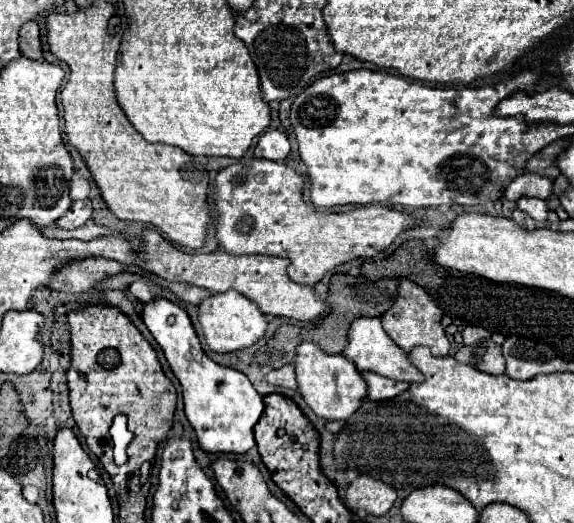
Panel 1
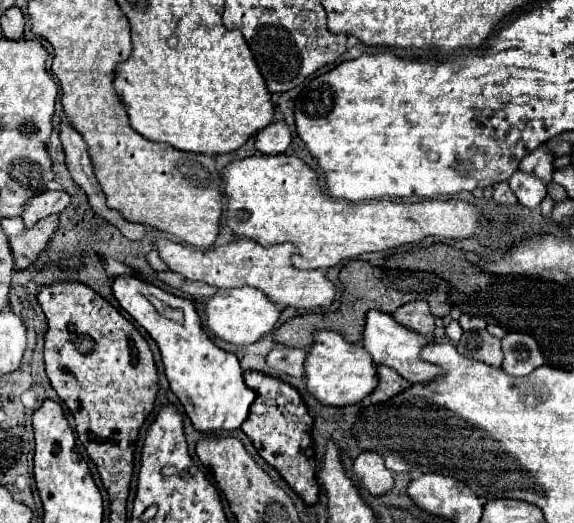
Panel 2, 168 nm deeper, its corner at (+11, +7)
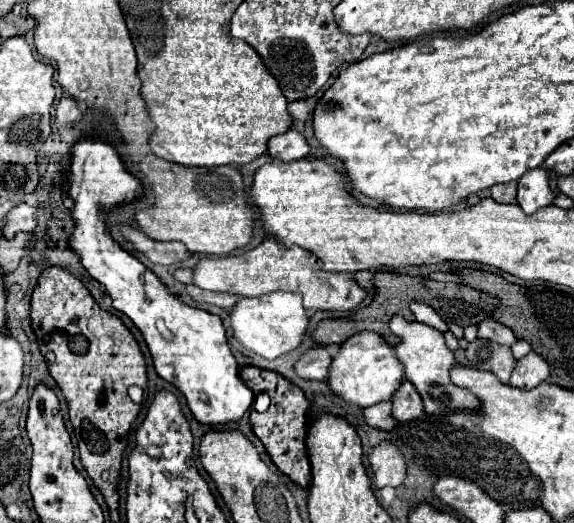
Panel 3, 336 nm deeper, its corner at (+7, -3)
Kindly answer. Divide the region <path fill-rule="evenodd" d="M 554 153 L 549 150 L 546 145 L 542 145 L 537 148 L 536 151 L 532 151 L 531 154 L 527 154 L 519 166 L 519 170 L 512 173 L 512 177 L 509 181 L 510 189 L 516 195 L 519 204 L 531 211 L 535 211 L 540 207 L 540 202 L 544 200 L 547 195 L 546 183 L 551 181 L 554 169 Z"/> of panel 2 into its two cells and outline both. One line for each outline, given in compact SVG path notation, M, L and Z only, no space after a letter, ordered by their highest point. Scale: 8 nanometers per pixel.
M542 145L521 160L519 170L532 174L543 180L544 183L548 183L551 181L553 172L555 171L554 161L554 153L546 145Z
M521 170L512 173L509 186L516 195L517 200L519 200L519 204L531 211L538 209L540 202L547 195L546 183L543 180Z

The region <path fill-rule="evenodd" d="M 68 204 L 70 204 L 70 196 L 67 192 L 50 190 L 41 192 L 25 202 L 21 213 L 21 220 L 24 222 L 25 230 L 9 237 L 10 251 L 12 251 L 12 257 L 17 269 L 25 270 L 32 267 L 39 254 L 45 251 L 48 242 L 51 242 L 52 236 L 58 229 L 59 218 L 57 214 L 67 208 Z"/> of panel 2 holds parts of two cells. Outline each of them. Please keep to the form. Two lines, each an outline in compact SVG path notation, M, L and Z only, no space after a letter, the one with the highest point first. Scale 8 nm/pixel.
M44 191L23 205L21 220L24 222L25 229L30 229L36 223L53 214L62 212L70 204L70 196L63 191Z
M53 214L39 220L34 227L9 237L9 247L17 269L32 267L39 254L45 251L48 242L51 242L58 225L59 218Z

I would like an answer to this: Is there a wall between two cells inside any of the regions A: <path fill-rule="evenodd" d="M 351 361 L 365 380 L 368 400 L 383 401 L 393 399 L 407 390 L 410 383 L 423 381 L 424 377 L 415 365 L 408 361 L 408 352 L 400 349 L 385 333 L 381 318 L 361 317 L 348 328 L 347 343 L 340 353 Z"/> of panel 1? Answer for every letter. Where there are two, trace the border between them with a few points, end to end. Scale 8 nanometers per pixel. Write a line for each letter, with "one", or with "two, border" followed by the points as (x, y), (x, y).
A: two, border (360, 372), (369, 370), (386, 378), (409, 383)

